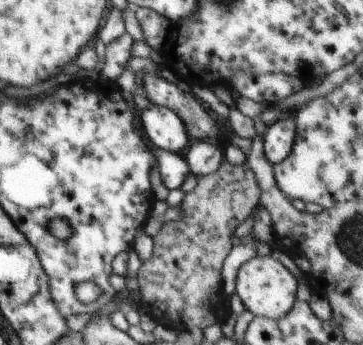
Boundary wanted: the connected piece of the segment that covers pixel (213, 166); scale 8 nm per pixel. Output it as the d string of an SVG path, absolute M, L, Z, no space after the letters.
M208 141L194 142L186 152L186 162L193 175L203 177L220 168L224 161L224 154L218 145Z

